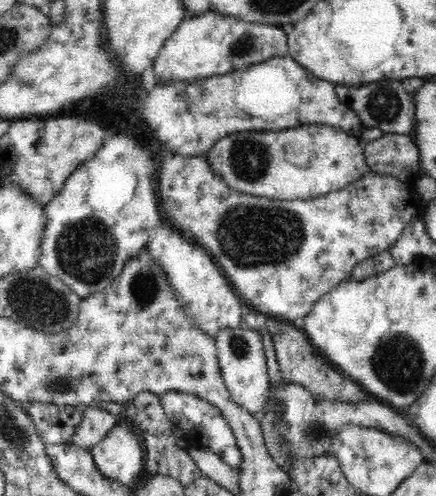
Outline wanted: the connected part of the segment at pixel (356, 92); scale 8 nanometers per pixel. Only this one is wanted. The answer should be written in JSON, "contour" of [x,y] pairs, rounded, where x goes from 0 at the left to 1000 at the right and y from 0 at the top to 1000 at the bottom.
{"contour":[[[890,161],[828,169],[821,175],[771,171],[768,183],[780,206],[803,216],[828,242],[835,256],[867,256],[878,268],[943,270],[954,246],[950,200],[920,161]]]}

